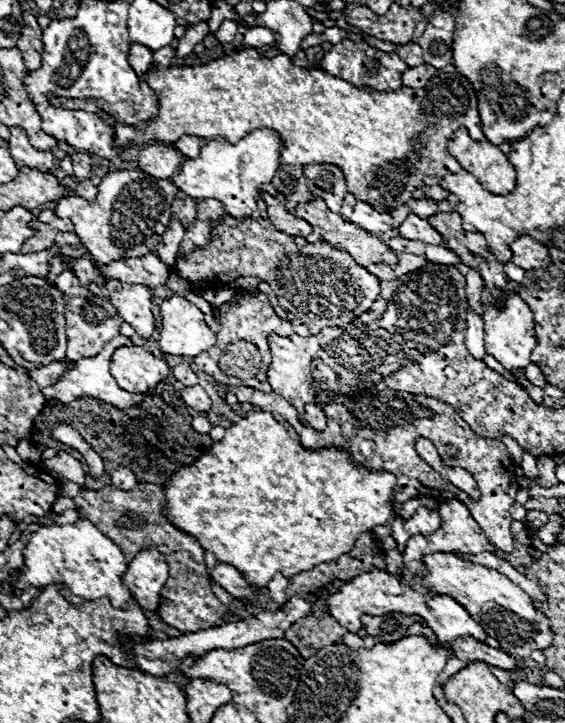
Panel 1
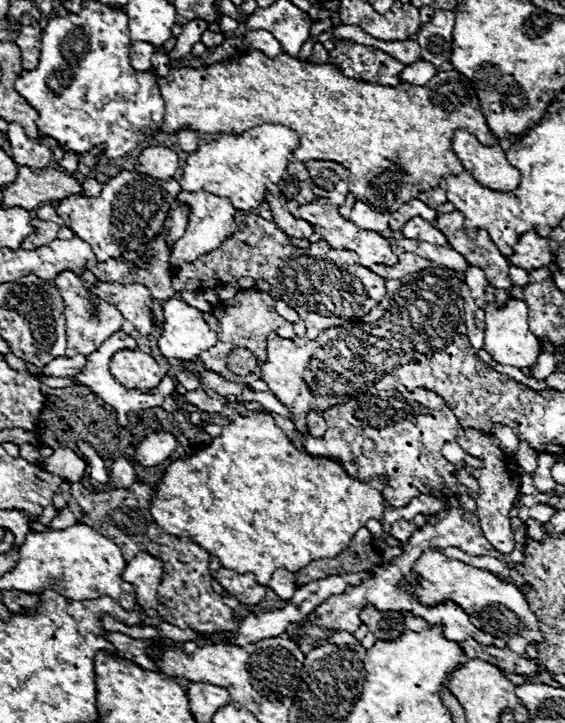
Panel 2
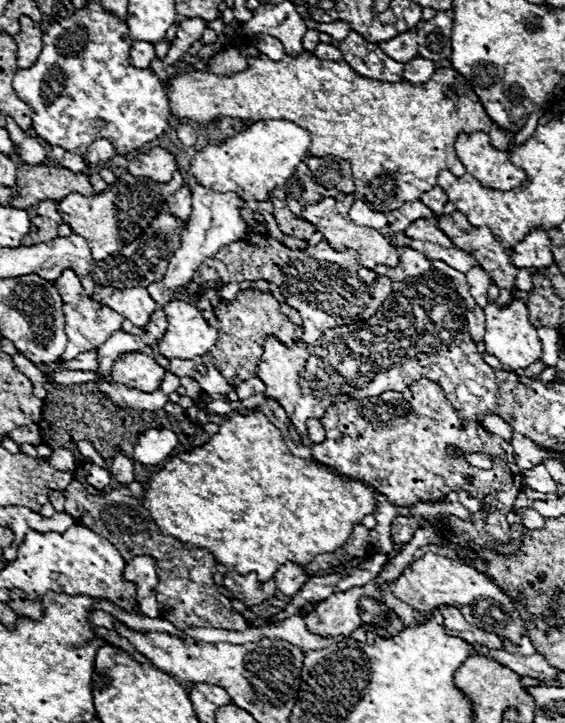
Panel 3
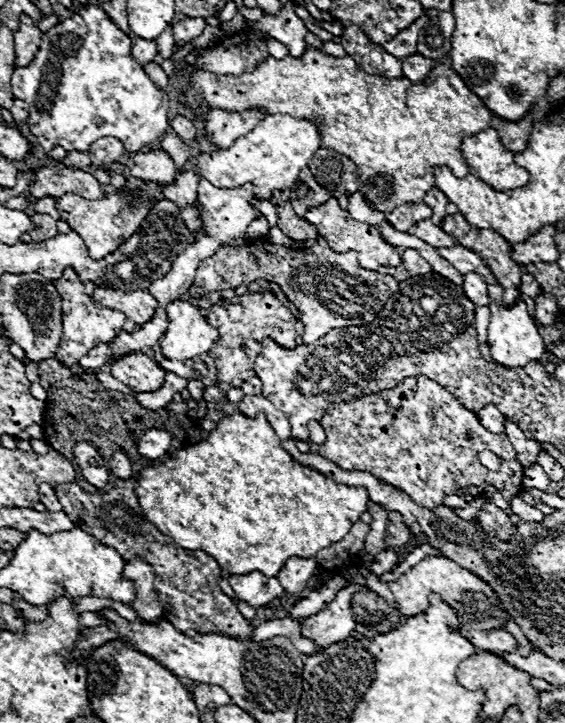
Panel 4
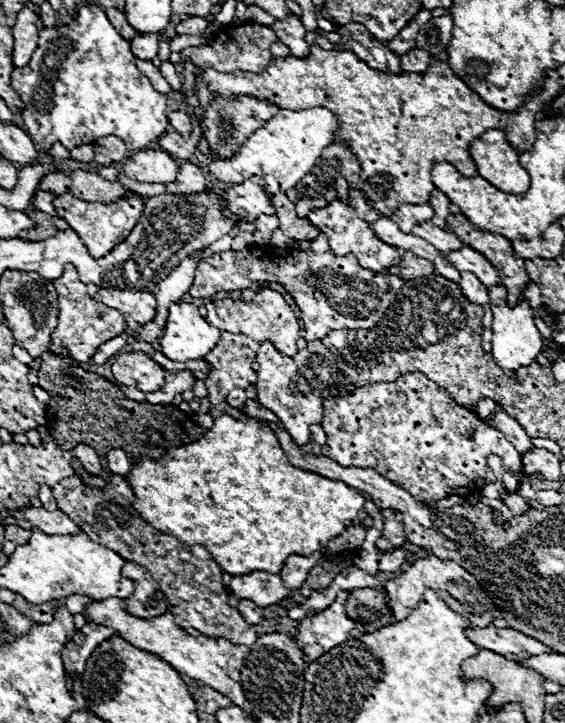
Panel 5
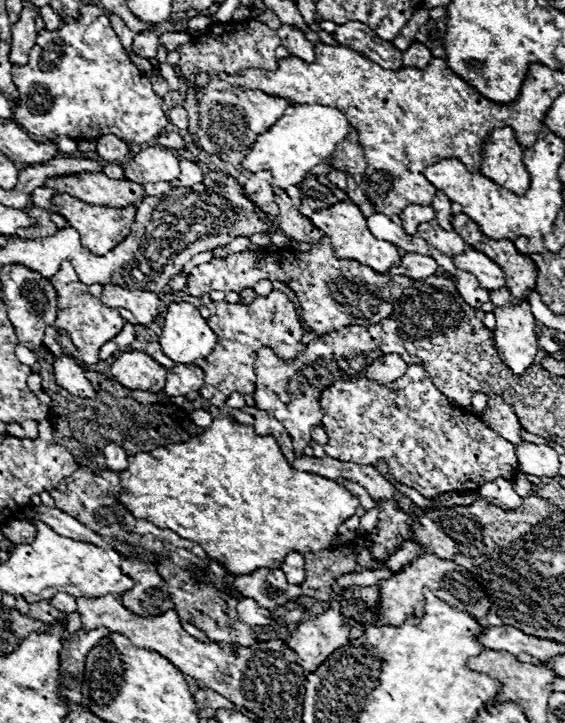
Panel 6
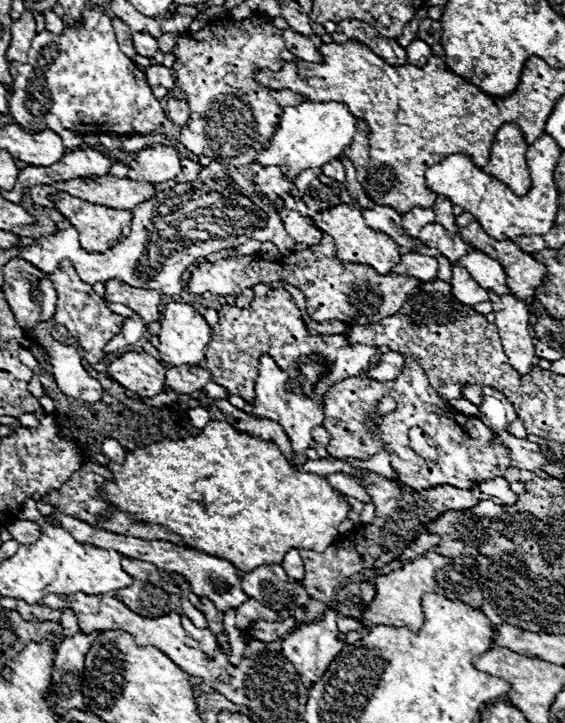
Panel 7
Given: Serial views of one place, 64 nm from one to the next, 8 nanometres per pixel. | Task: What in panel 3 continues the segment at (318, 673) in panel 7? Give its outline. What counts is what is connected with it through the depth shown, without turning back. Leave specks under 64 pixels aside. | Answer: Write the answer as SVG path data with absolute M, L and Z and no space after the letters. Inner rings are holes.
M374 582L354 586L344 592L336 592L328 600L320 602L314 608L314 612L304 616L308 632L316 636L348 636L350 632L354 632L360 626L358 616L360 596L372 596L376 600L382 600L380 590L374 586Z

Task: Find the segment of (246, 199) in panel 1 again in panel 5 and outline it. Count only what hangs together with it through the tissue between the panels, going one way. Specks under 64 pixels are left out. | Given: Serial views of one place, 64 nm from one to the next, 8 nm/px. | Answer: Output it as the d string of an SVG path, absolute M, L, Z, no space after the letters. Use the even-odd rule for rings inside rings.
M308 108L308 110L280 110L274 118L270 118L260 130L256 130L244 146L236 152L236 156L226 160L210 160L210 172L218 178L218 182L224 184L240 184L248 180L250 176L264 174L266 176L266 192L286 192L288 188L294 188L316 164L324 148L328 148L336 132L340 128L340 118L334 116L334 112L326 108Z

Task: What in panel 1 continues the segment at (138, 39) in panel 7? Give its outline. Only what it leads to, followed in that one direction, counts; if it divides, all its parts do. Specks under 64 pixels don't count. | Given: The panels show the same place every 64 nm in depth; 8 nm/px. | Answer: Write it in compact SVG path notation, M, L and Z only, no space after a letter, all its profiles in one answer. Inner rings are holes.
M132 44L130 52L128 52L128 62L132 64L134 72L140 76L140 74L148 72L152 66L152 52L148 52L148 48L144 48L144 44Z

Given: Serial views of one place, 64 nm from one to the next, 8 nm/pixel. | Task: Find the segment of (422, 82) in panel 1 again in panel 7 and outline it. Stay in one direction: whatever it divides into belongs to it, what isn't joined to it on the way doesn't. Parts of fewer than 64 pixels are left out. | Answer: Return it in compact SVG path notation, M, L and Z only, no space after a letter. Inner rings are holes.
M414 40L406 48L406 52L408 52L408 60L406 62L414 64L414 66L420 66L420 68L424 68L428 58L432 56L432 48L428 48L428 44L424 44L424 40Z

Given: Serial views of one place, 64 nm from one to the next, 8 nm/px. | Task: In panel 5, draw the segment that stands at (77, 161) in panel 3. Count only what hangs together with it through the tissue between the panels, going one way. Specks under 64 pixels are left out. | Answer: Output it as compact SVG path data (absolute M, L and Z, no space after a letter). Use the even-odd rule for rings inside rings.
M84 144L84 146L78 146L78 148L72 148L72 158L78 160L78 162L92 162L94 158L94 146L92 144Z

